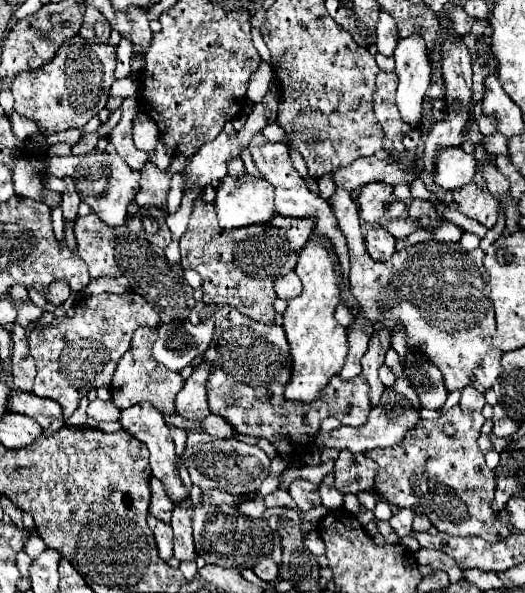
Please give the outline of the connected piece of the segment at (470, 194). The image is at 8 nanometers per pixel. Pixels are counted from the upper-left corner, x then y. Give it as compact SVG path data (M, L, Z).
M481 165L477 167L477 175L467 187L459 187L453 191L453 201L459 205L459 211L477 223L491 229L497 223L497 199L489 193L487 183L483 179Z

